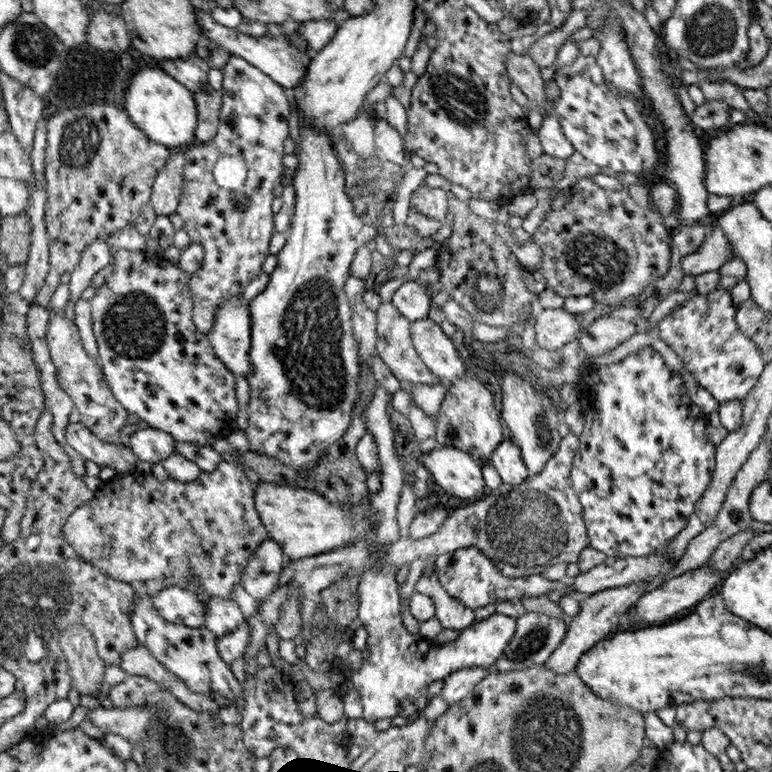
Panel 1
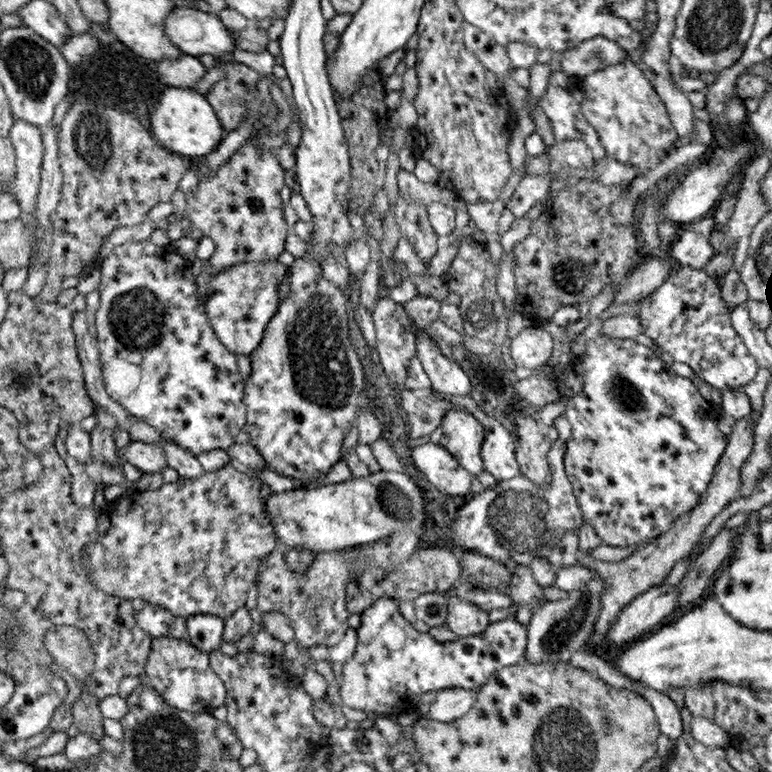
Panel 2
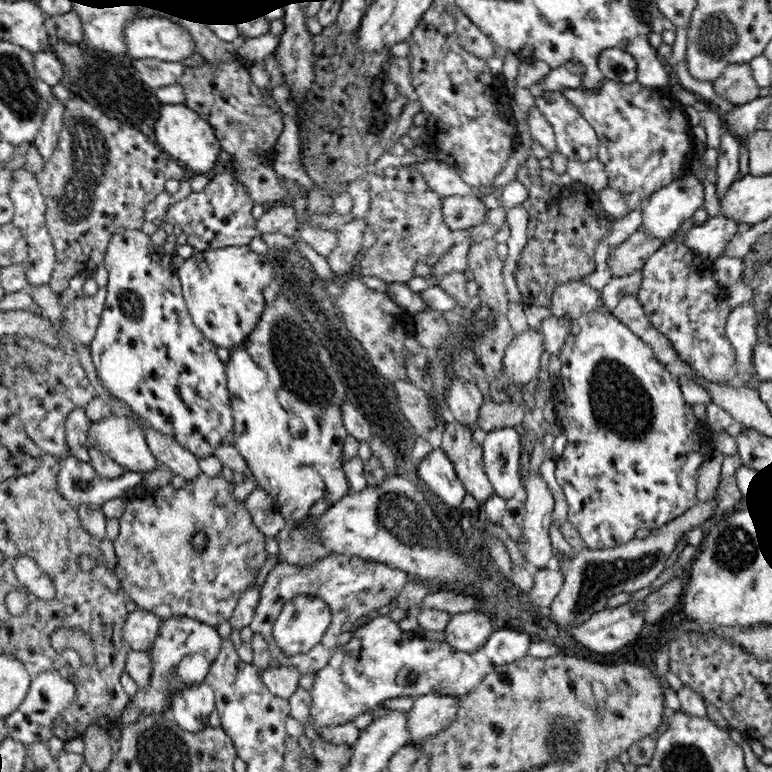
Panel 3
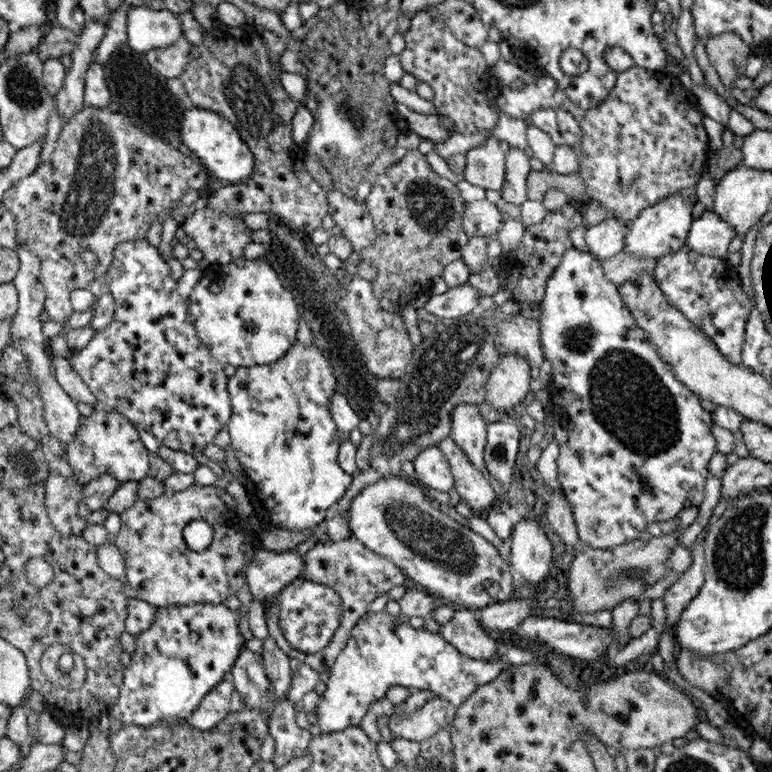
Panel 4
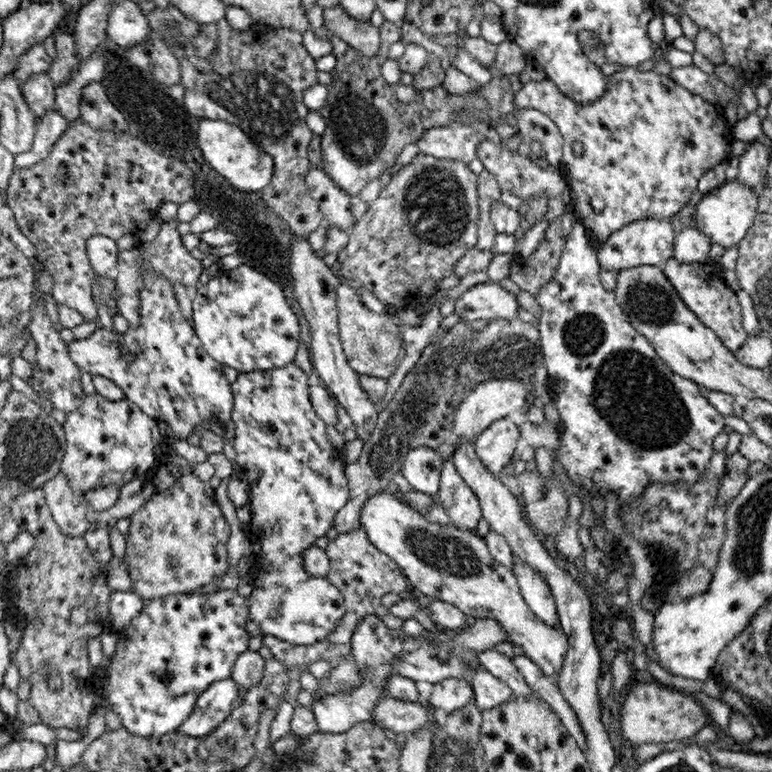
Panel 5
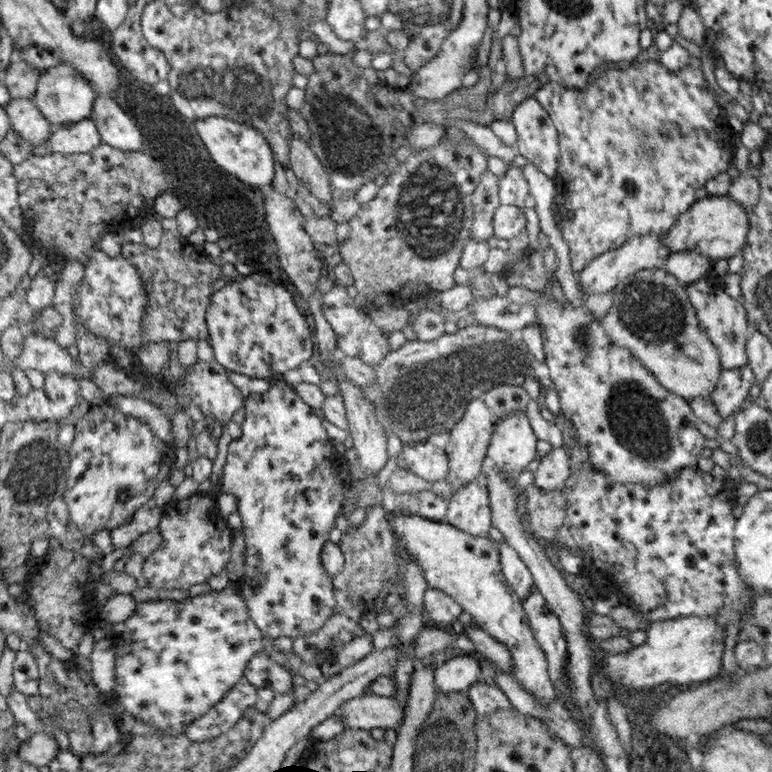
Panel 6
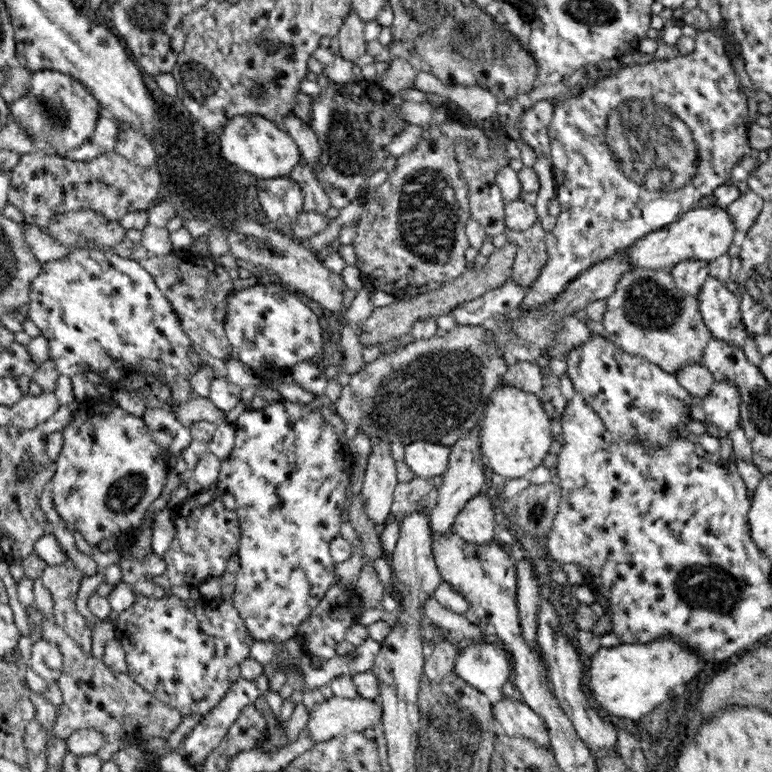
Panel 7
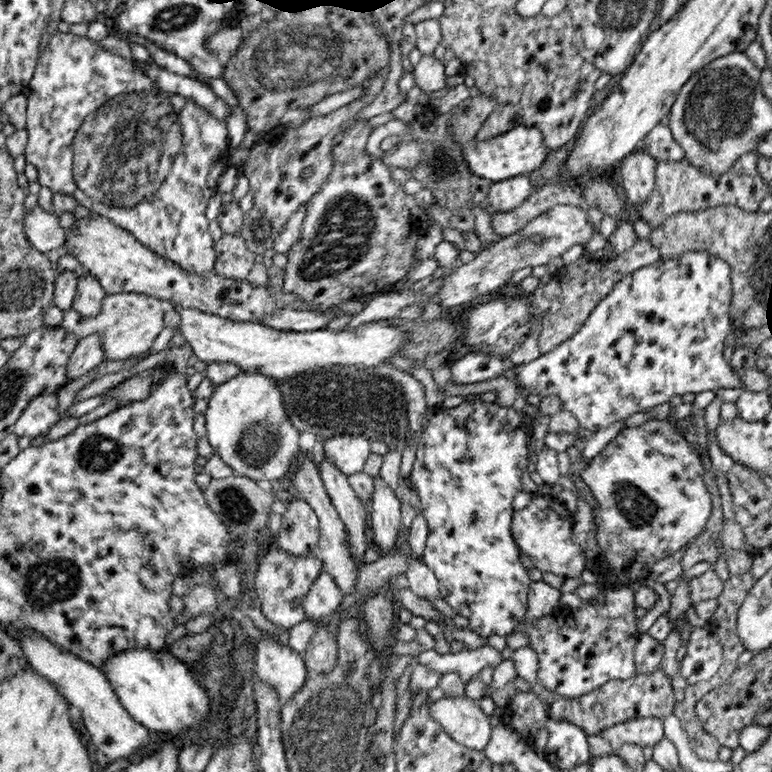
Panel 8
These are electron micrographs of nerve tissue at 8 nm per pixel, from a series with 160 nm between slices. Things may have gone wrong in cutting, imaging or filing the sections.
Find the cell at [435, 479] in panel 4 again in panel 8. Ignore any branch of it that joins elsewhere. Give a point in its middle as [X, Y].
[350, 454]

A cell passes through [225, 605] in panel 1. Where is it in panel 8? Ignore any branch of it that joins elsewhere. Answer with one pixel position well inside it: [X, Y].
[575, 651]

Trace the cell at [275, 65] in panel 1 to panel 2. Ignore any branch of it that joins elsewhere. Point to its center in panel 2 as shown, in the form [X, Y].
[195, 32]

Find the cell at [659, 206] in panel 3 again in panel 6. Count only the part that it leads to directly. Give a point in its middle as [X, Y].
[644, 252]

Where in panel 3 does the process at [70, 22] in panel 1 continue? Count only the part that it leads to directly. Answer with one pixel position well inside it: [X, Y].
[21, 23]

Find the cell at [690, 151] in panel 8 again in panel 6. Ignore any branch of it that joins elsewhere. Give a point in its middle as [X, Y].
[64, 98]

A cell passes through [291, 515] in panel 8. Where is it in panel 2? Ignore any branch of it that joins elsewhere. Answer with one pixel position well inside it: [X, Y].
[461, 433]

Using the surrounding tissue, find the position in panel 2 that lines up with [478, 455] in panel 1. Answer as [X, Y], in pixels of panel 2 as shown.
[464, 451]

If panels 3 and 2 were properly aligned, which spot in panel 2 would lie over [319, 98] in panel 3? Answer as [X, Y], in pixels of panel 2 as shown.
[332, 91]

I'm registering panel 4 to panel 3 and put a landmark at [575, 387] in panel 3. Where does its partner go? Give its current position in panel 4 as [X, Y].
[576, 385]

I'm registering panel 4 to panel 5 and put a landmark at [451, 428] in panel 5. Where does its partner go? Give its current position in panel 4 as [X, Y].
[463, 423]

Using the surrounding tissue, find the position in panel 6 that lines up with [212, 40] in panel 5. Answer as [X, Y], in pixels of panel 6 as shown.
[196, 34]

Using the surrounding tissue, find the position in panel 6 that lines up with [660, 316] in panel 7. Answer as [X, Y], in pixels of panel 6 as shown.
[660, 325]

